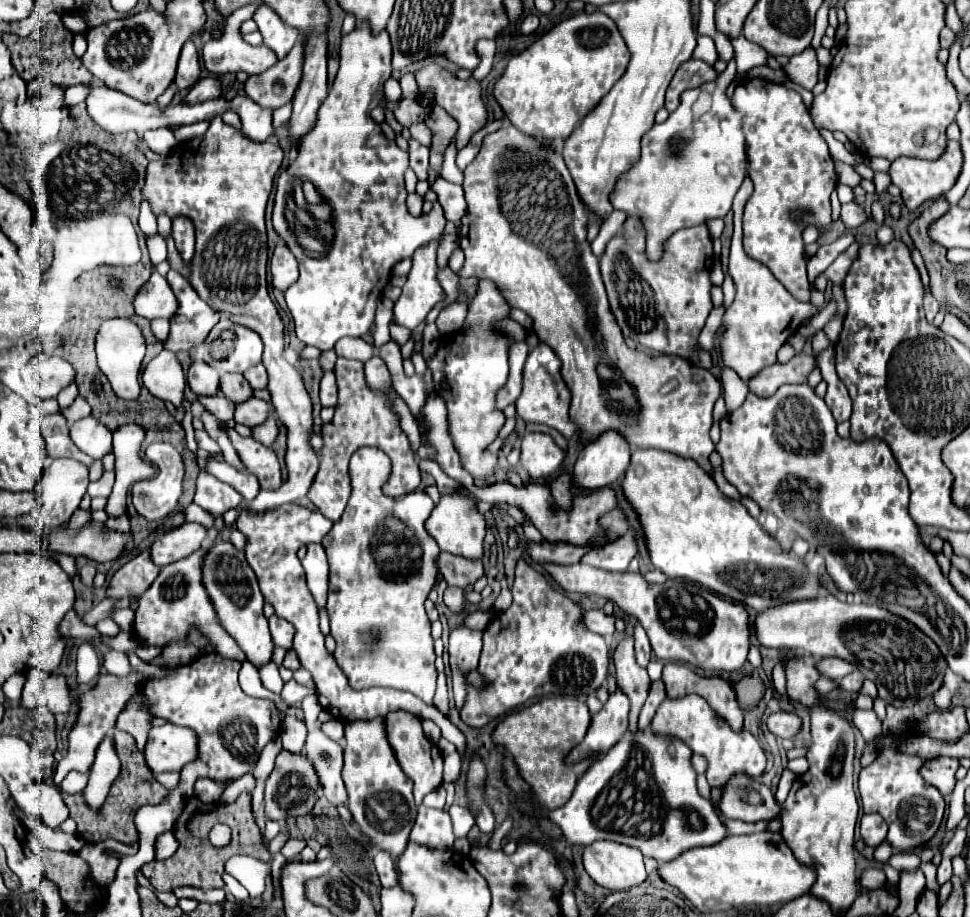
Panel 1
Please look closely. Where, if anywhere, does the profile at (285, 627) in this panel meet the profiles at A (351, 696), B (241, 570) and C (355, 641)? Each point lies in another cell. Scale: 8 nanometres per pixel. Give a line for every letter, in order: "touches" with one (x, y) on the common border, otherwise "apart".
A: touches (291, 625)
B: touches (270, 633)
C: apart

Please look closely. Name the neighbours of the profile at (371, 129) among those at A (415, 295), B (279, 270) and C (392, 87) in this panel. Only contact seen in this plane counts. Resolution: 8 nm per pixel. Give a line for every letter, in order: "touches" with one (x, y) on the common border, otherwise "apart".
A: touches (422, 245)
B: touches (296, 260)
C: touches (383, 88)

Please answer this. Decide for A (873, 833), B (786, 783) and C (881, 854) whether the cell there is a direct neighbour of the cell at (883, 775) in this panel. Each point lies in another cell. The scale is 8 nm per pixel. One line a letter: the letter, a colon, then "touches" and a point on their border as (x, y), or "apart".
A: touches (883, 819)
B: apart
C: touches (890, 844)

